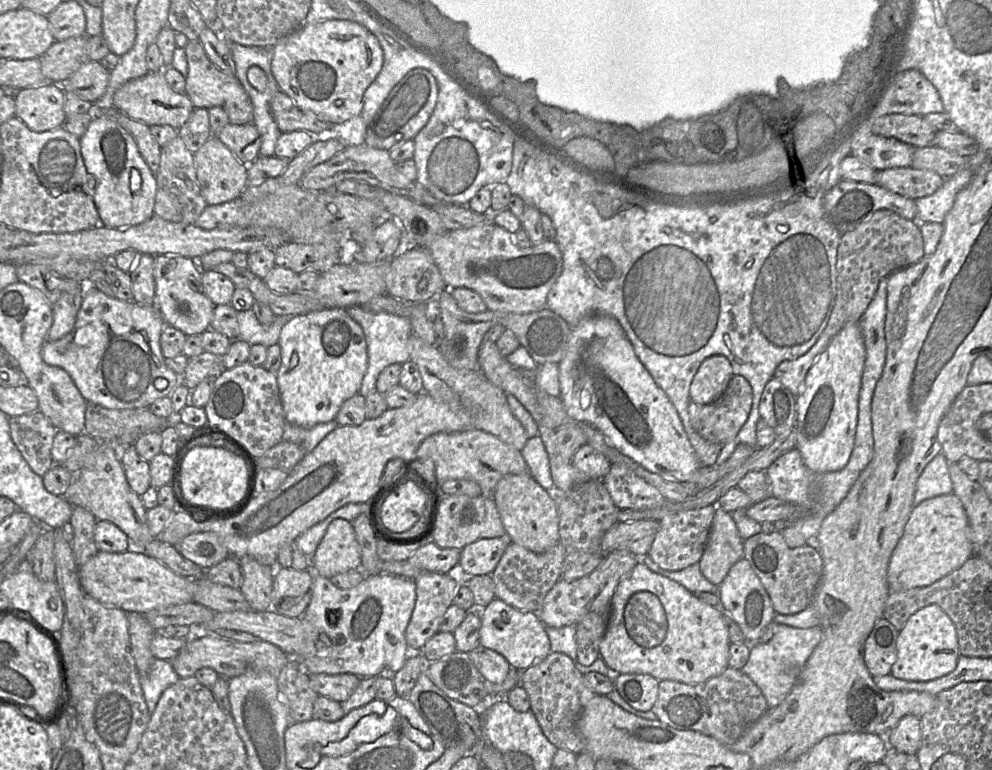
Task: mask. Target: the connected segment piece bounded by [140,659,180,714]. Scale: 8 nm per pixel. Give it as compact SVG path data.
M155 659L149 672L140 676L141 688L150 714L154 712L164 690L179 678L171 661L162 659Z

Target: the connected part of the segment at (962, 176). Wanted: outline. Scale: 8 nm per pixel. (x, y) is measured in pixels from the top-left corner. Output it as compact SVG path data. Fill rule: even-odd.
M963 169L945 178L942 186L932 195L913 199L917 206L917 219L920 223L943 223L945 216L952 209L955 197L972 179L972 170Z

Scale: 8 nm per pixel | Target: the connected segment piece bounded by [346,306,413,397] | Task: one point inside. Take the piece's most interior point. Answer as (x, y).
(387, 335)

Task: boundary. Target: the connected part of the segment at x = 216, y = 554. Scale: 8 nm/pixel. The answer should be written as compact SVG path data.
M214 532L192 533L173 546L183 557L191 560L203 570L208 570L229 557L228 550Z

